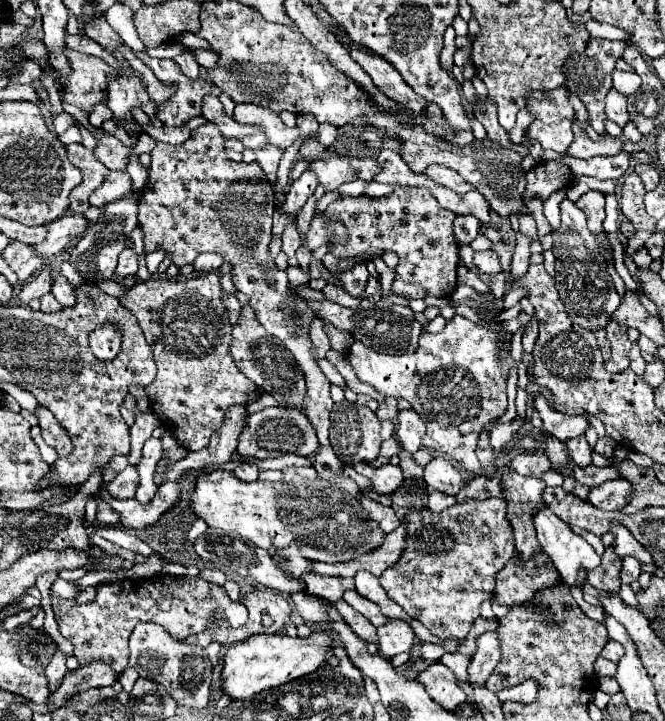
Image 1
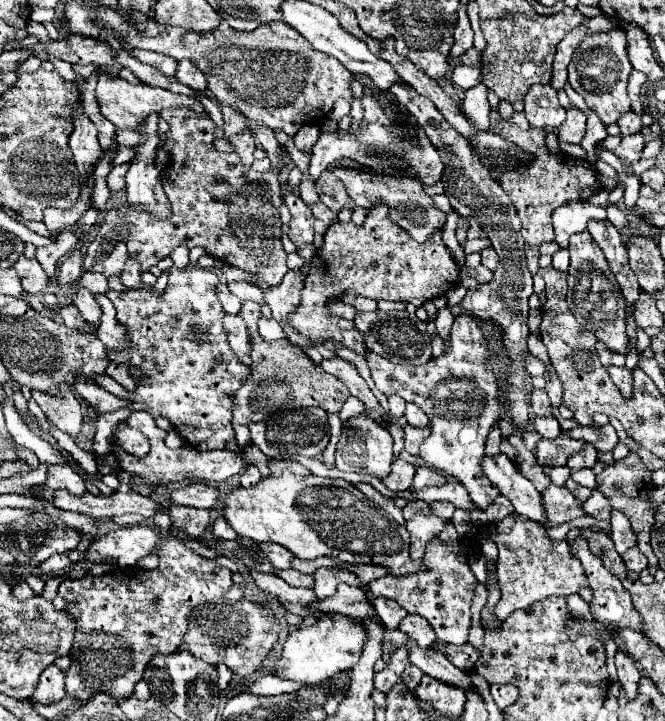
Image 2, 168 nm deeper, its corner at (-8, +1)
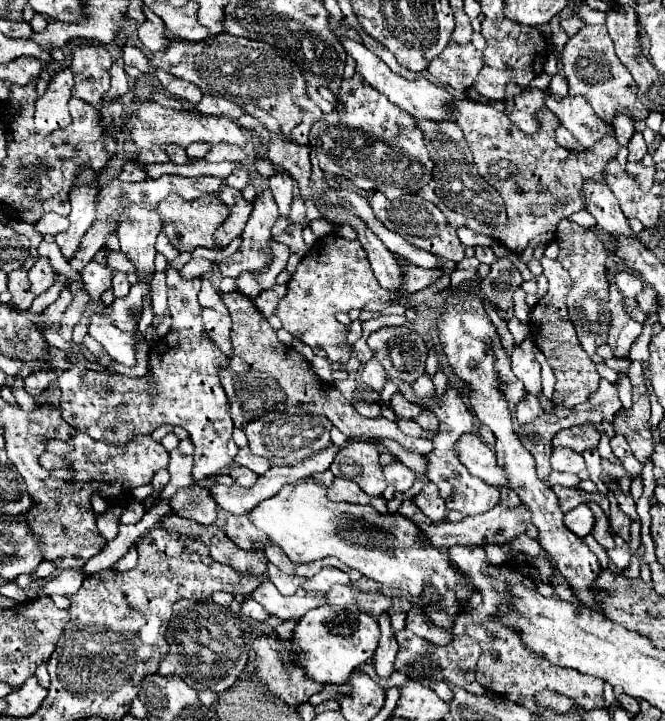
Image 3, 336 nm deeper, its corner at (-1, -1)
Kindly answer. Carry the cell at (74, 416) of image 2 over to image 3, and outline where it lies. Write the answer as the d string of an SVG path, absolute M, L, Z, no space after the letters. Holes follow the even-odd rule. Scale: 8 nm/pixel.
M51 367L44 369L44 371L37 371L32 373L25 379L25 389L34 399L38 399L38 395L42 395L48 385L52 385L58 379L58 375ZM36 391L36 393L32 392Z

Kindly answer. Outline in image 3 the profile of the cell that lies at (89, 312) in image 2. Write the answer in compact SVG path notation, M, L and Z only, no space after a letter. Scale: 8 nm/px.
M92 313L90 315L90 325L88 325L88 335L92 335L102 347L108 351L108 355L124 365L134 365L134 333L124 333L120 331L110 317L104 313Z

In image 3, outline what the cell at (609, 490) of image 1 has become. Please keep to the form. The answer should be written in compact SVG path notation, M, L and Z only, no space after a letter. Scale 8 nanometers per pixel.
M578 505L576 509L568 511L564 515L564 523L566 527L570 527L570 531L574 531L578 537L584 537L592 531L594 527L594 513L588 505Z

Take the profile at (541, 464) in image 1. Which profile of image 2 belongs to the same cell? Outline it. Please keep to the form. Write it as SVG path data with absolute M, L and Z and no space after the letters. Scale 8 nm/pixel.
M561 433L557 439L543 439L537 445L535 457L539 461L539 465L565 465L567 459L571 457L571 449L575 449L575 445L569 445L573 439L567 433Z

